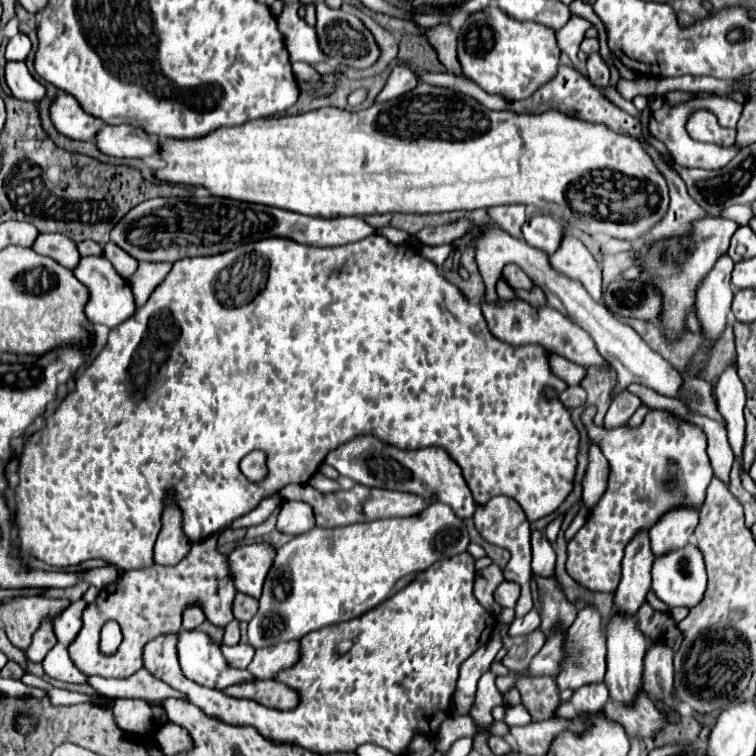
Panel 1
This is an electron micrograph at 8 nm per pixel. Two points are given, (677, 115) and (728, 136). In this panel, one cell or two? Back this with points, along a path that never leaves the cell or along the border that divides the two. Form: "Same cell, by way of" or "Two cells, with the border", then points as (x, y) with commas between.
Two cells, with the border (707, 109), (695, 110), (688, 117), (687, 123), (685, 124), (687, 134), (697, 142), (718, 144), (722, 147), (729, 147), (734, 145)

